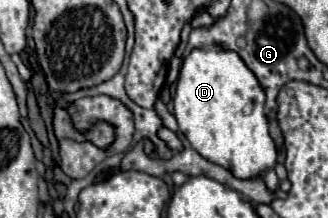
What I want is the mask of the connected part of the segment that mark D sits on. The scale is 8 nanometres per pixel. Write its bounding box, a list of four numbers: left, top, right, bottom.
[173,47,277,179]

